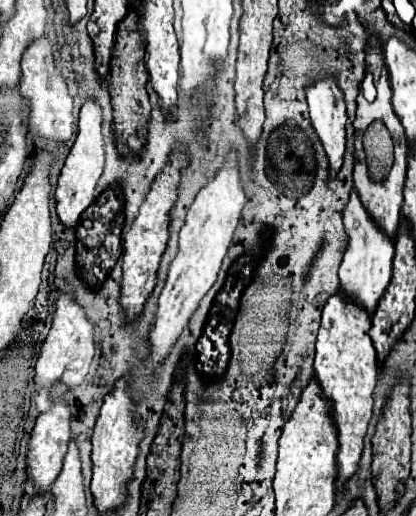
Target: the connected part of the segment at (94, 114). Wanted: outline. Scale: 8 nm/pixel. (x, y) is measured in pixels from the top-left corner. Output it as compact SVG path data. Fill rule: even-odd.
M86 100L82 110L80 110L80 120L78 120L78 136L74 140L74 146L64 162L64 168L58 178L58 186L54 192L56 200L56 212L58 220L66 228L74 228L82 216L82 212L96 200L94 188L98 184L98 178L104 168L104 142L102 142L102 110L96 102Z

